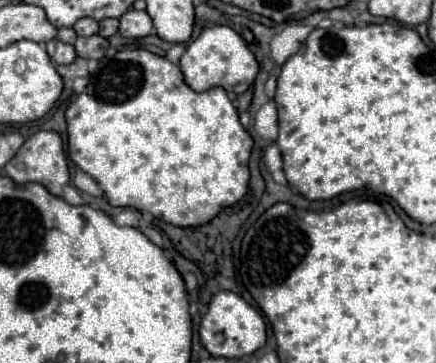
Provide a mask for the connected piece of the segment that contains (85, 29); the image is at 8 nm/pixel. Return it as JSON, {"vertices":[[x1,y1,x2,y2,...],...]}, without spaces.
{"vertices":[[80,18,72,28,78,36,94,36,98,32,98,22,94,18]]}

